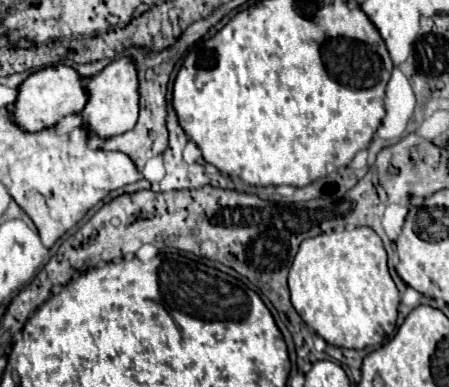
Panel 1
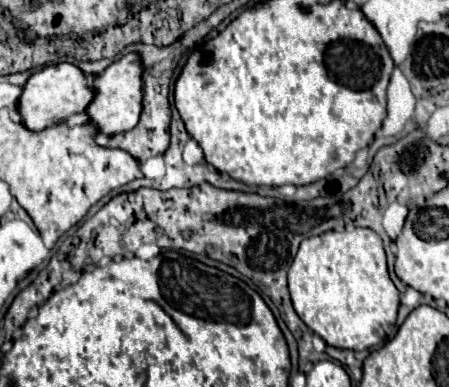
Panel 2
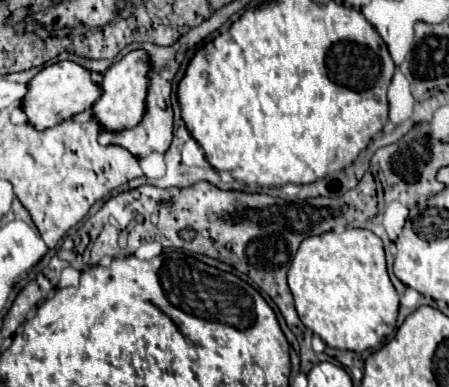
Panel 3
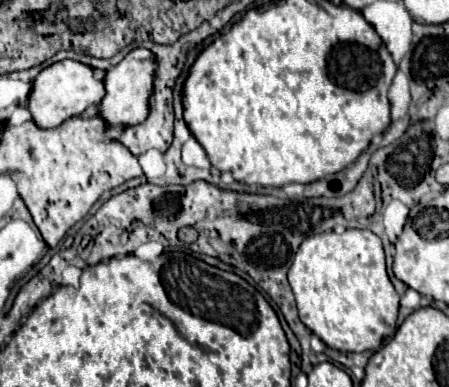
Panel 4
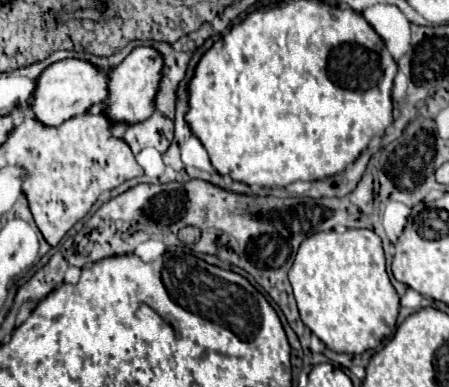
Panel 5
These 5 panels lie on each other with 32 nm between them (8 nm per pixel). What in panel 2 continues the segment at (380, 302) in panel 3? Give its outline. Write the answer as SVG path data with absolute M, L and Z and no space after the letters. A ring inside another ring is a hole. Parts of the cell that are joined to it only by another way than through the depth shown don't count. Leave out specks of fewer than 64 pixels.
M370 228L306 238L288 270L288 286L302 322L334 348L366 350L396 334L400 292L388 276L382 240Z

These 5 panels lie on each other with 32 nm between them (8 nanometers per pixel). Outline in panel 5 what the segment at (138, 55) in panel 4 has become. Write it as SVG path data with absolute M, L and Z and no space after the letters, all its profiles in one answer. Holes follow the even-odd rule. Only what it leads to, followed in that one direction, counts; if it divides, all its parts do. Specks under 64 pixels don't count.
M148 46L134 48L116 68L108 72L108 98L104 100L104 116L112 122L124 124L138 124L146 120L154 112L154 96L160 84L162 72L162 56Z

